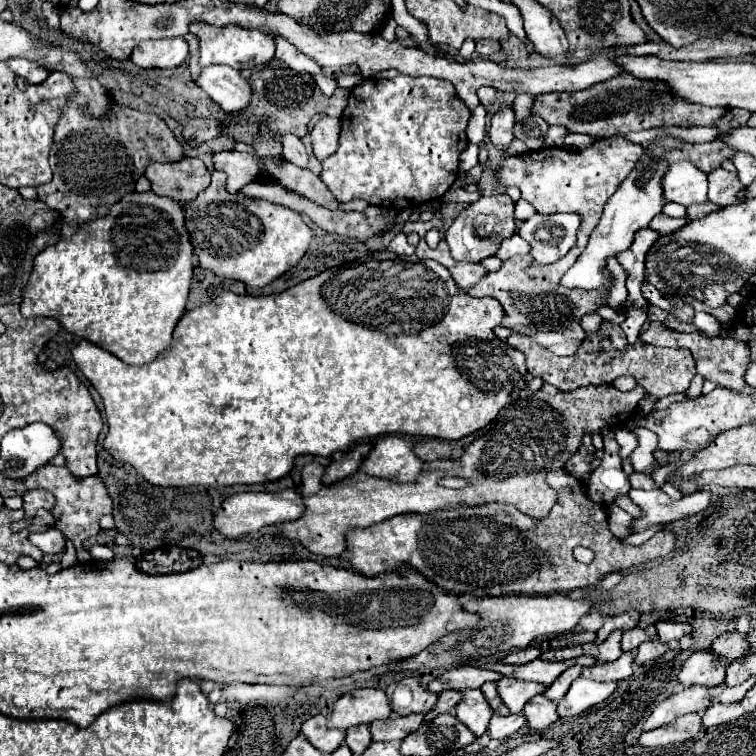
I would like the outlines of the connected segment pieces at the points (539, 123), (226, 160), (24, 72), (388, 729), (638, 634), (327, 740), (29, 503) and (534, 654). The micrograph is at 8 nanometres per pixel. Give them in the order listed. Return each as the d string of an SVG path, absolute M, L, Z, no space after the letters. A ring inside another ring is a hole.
M530 115L528 123L516 123L514 137L524 141L528 145L528 149L536 151L536 149L544 147L546 131L548 131L548 123L544 123L544 119L536 119L534 115Z
M222 151L222 153L214 153L212 161L214 161L214 169L224 171L228 175L226 187L230 193L238 193L250 181L256 181L262 177L256 159L248 153Z
M18 57L18 59L10 59L8 65L12 67L12 71L16 71L20 77L24 77L28 83L36 85L36 83L42 83L50 71L40 67L40 63L36 61L30 61L30 59L24 59L24 57Z
M392 715L386 721L374 721L370 725L372 741L402 741L408 733L420 727L422 719L424 715L410 715L410 717Z
M640 627L628 629L622 635L622 651L636 651L636 647L648 639L650 639L650 635L644 629L640 629Z
M314 715L314 717L310 717L310 719L302 725L300 733L302 733L318 751L322 751L322 753L326 753L326 755L330 755L332 751L336 751L336 749L342 745L342 741L344 741L344 731L340 731L340 729L328 729L324 715Z
M32 489L32 491L28 491L22 499L24 499L25 518L12 523L11 529L13 531L20 531L24 527L30 525L38 509L46 509L46 511L50 511L52 505L56 503L54 497L52 497L48 491L44 491L44 489Z
M526 647L526 649L518 649L518 651L512 651L510 655L506 655L504 663L522 665L522 663L530 663L530 661L534 661L538 657L540 657L540 649L538 647Z

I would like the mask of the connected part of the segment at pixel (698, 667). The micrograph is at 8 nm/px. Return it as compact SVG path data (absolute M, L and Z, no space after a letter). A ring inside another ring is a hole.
M696 651L690 655L690 659L684 663L678 679L684 687L690 685L718 685L724 683L726 677L726 659L718 657L716 653L708 651Z

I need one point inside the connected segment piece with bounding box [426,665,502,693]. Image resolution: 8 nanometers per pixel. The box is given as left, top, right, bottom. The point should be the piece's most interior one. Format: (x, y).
(463, 678)

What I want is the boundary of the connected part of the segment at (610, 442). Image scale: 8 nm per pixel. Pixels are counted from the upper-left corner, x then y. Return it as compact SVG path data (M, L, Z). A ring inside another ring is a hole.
M612 427L602 429L602 439L604 439L604 455L586 485L586 497L592 499L594 503L610 505L614 497L626 495L630 491L630 483L628 475L622 471L620 445L614 439Z

